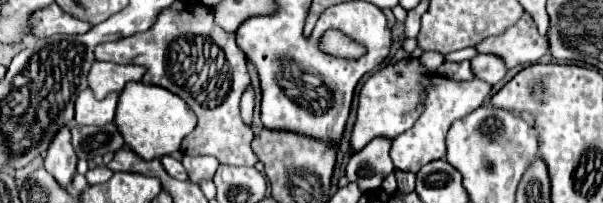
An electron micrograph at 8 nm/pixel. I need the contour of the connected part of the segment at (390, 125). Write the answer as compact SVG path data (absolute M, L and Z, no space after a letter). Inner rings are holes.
M414 58L402 60L396 64L388 64L374 72L358 94L358 114L350 136L350 146L354 152L362 150L370 140L378 136L386 136L394 140L402 132L406 132L422 112L422 74L428 76L428 70Z

